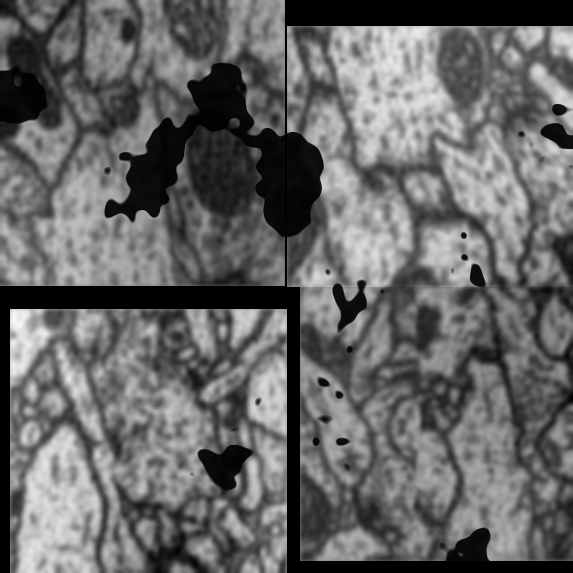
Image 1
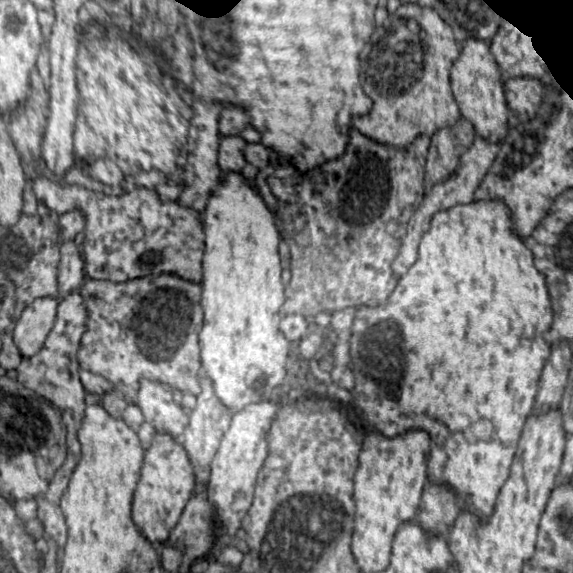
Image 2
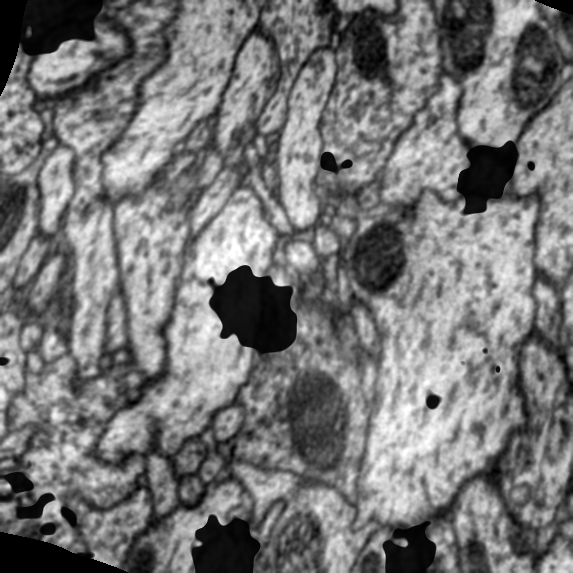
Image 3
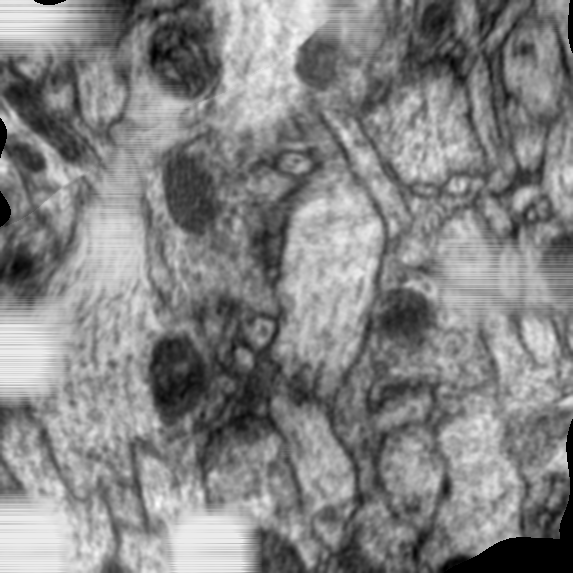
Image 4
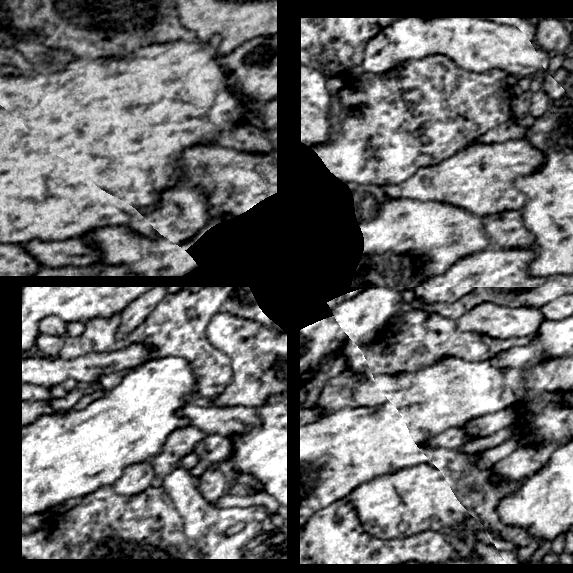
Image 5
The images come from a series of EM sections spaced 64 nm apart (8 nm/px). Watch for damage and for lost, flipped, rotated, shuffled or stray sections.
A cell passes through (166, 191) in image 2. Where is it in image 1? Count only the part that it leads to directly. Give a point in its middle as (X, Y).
(144, 528)

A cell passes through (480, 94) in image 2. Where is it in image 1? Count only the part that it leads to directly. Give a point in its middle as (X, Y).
(111, 26)

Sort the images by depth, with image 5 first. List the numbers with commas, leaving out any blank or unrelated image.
5, 3, 1, 4, 2

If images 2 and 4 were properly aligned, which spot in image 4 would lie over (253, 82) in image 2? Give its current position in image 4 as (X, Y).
(288, 96)

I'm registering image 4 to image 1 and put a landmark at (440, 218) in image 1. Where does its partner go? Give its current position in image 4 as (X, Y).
(131, 514)

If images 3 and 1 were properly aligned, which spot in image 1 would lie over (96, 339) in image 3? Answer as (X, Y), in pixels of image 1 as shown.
(160, 531)

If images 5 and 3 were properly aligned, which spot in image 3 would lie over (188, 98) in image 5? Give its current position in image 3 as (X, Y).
(409, 504)

